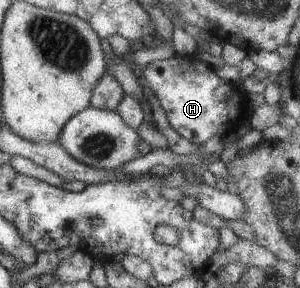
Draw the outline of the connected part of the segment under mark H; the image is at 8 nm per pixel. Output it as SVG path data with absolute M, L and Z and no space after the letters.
M175 54L149 63L137 72L143 80L143 88L149 87L159 99L171 127L193 144L203 145L213 136L223 139L248 120L252 108L247 93L241 92L239 86L223 81L214 68L201 62L197 56Z

